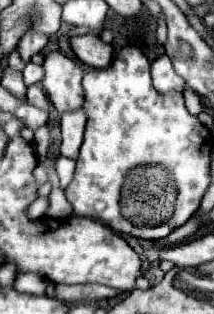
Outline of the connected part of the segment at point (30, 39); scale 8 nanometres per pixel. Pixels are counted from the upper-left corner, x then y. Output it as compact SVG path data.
M28 31L28 33L20 39L20 43L18 43L18 53L22 55L22 61L24 61L24 63L30 63L32 55L40 53L46 43L48 43L48 37L46 37L46 35L36 33L36 31Z

